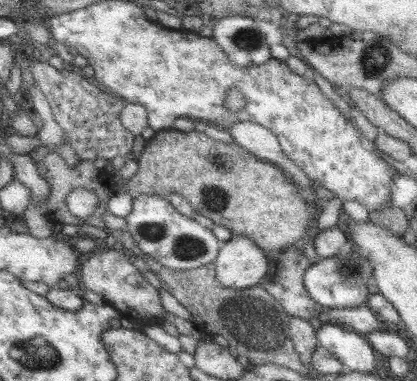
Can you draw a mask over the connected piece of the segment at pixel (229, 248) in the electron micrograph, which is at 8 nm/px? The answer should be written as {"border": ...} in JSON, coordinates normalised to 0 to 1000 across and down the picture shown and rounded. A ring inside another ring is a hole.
{"border":[[[564,617],[535,640],[523,675],[523,724],[544,751],[576,761],[626,745],[647,714],[643,659],[600,622]]]}

